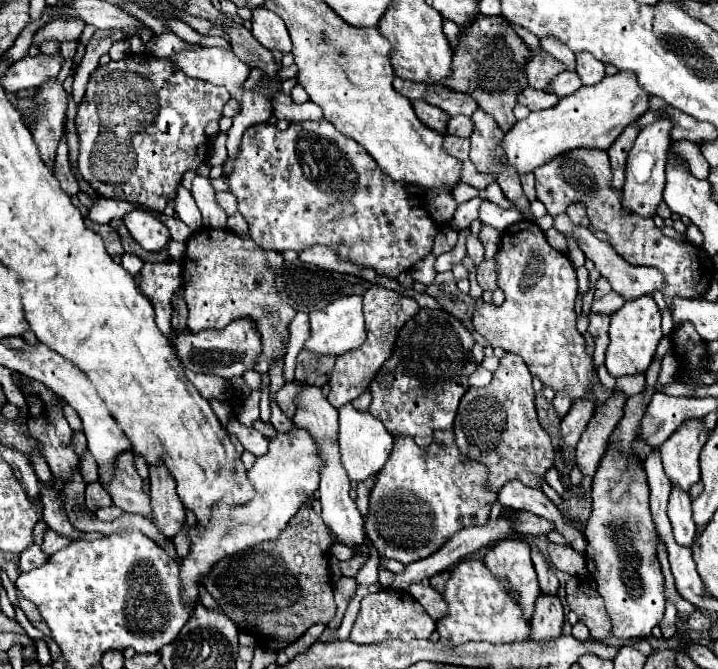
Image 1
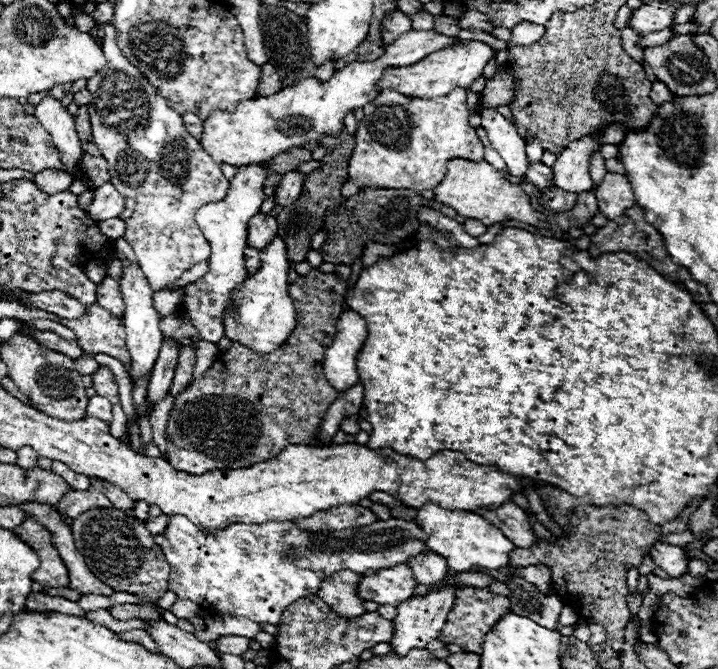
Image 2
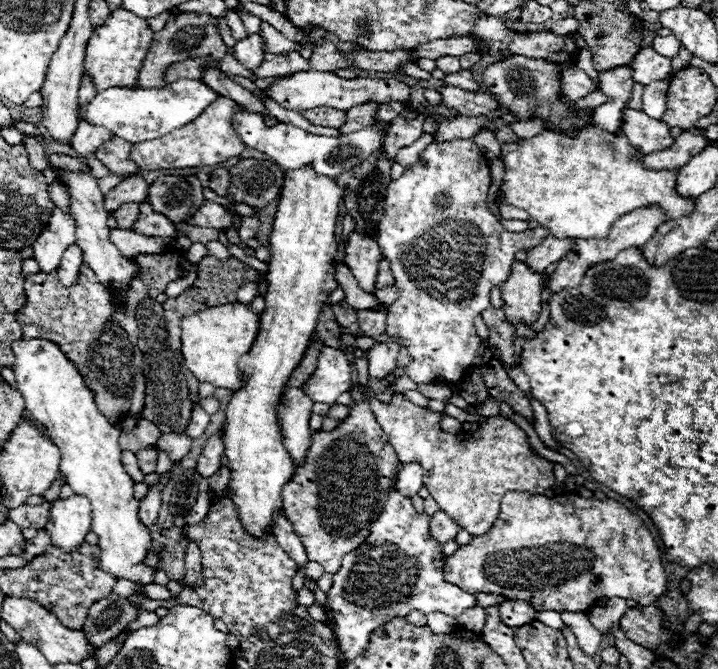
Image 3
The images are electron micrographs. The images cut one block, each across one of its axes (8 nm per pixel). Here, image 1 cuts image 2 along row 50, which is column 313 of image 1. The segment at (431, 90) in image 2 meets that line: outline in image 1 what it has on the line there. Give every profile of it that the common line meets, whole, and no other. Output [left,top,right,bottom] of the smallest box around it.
[180,428,324,600]

